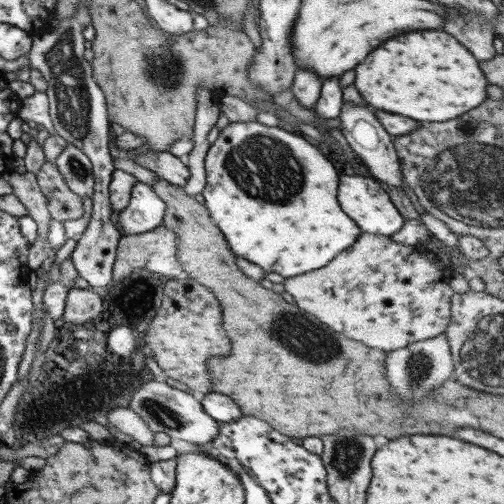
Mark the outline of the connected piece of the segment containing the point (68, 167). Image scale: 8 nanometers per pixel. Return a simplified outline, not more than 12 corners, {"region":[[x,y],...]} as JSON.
{"region":[[68,143],[56,167],[70,190],[91,198],[91,160]]}

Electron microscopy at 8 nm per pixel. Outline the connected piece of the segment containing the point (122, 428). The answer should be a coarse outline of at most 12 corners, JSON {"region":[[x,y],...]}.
{"region":[[128,406],[108,413],[106,421],[137,440],[143,450],[154,447],[154,432]]}

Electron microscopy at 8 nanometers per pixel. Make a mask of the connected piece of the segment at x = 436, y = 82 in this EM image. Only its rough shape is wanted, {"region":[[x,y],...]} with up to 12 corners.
{"region":[[448,32],[384,42],[356,66],[374,108],[452,120],[486,100]]}

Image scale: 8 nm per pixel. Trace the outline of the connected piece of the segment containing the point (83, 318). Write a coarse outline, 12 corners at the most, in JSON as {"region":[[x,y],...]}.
{"region":[[97,288],[69,289],[64,320],[84,324],[104,310]]}

